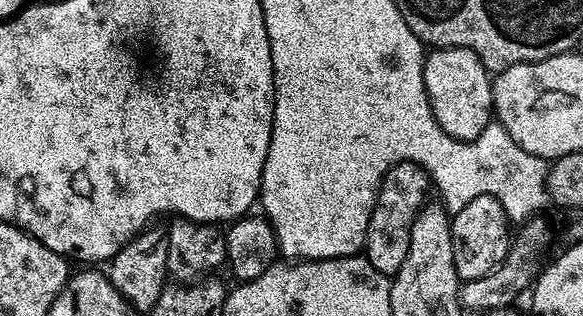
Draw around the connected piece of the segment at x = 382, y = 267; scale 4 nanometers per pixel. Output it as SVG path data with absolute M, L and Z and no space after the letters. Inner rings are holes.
M397 163L381 179L381 187L377 190L377 204L373 206L363 248L364 258L368 259L372 267L379 269L379 273L392 277L397 274L397 270L403 265L403 261L407 257L407 249L409 248L411 225L422 207L426 206L427 199L425 199L425 194L428 191L431 191L429 174L417 163Z

